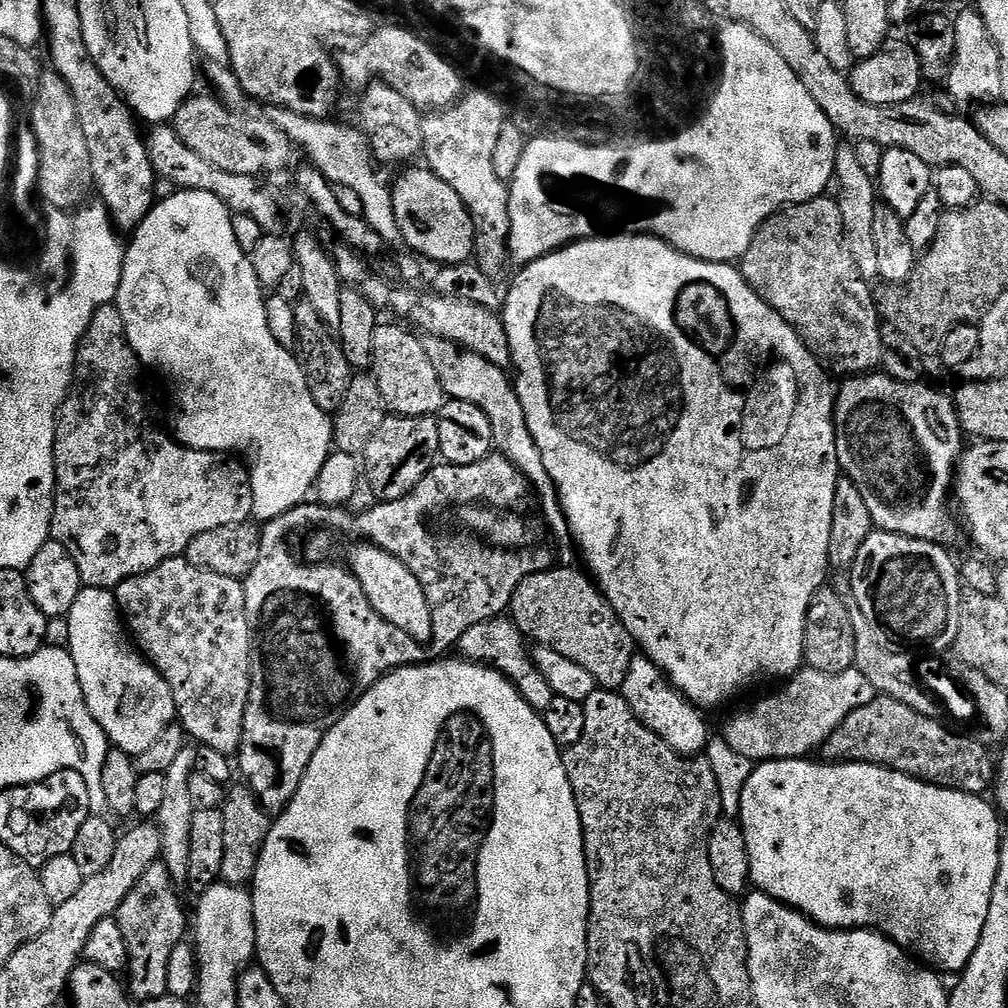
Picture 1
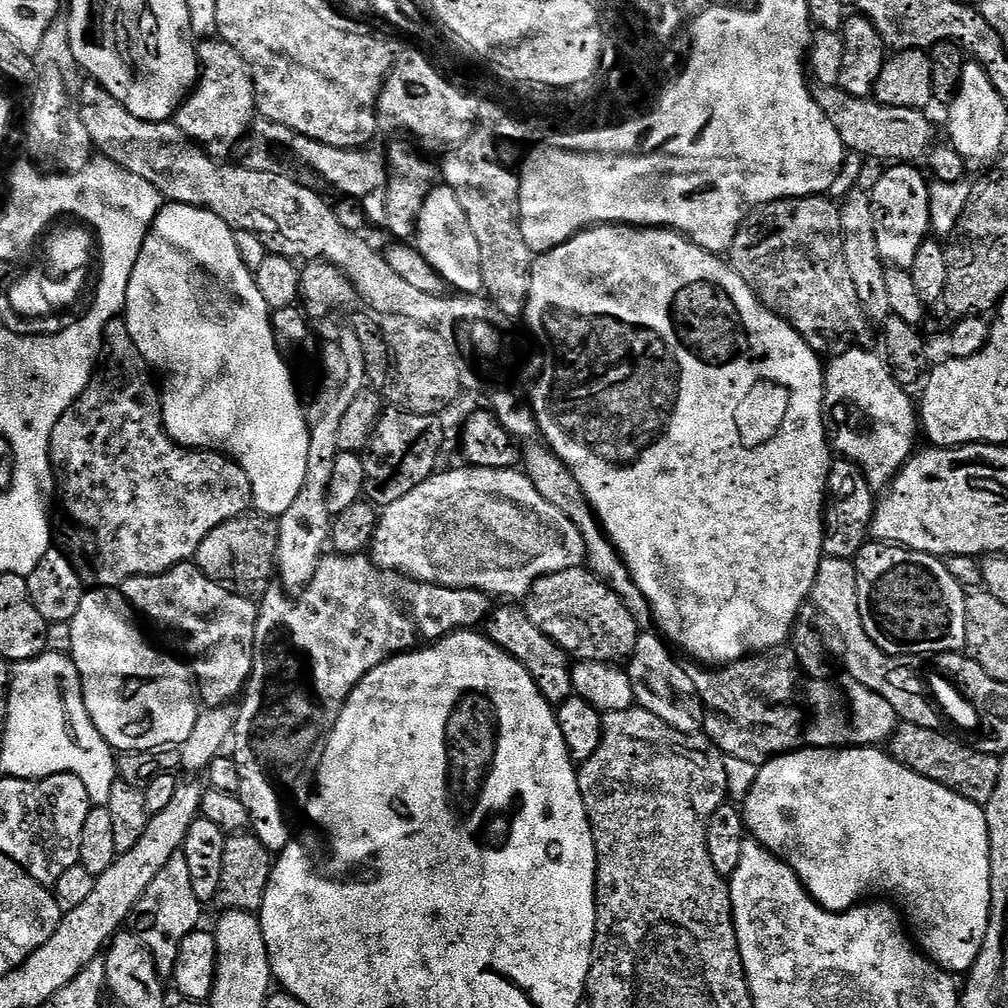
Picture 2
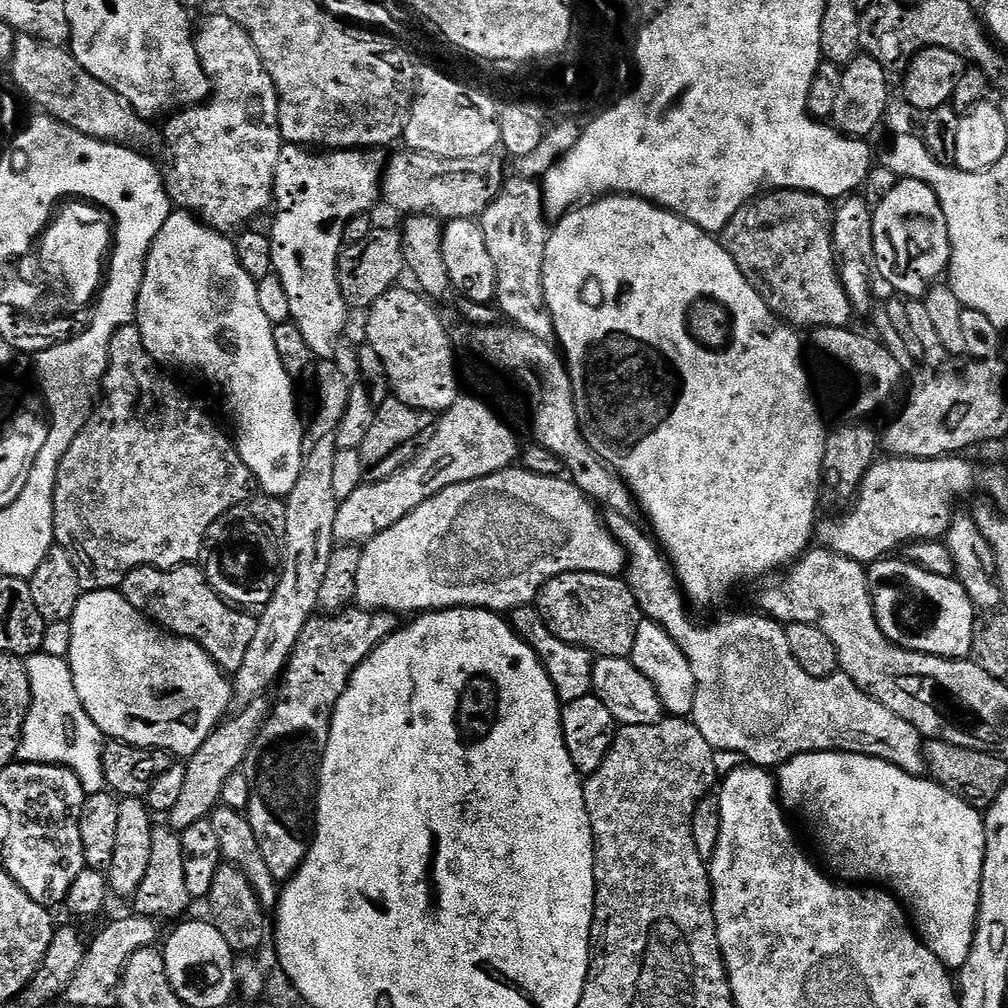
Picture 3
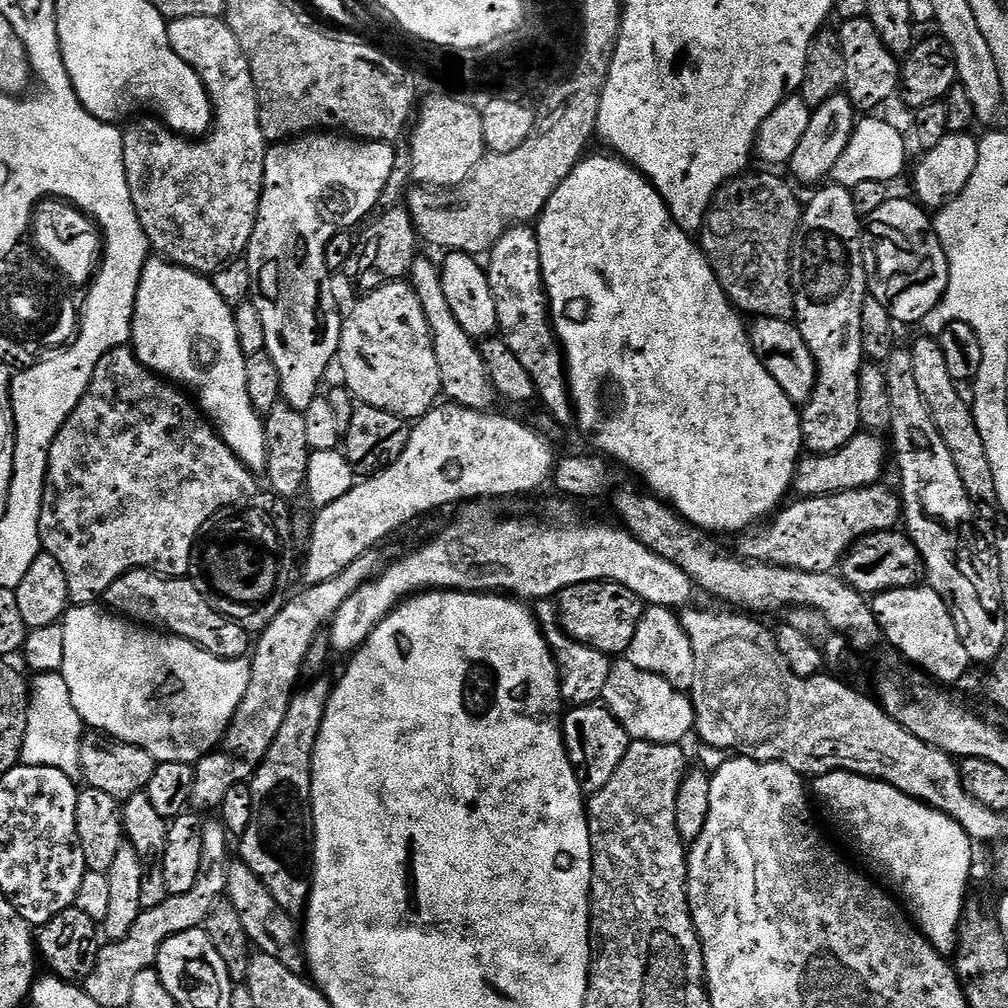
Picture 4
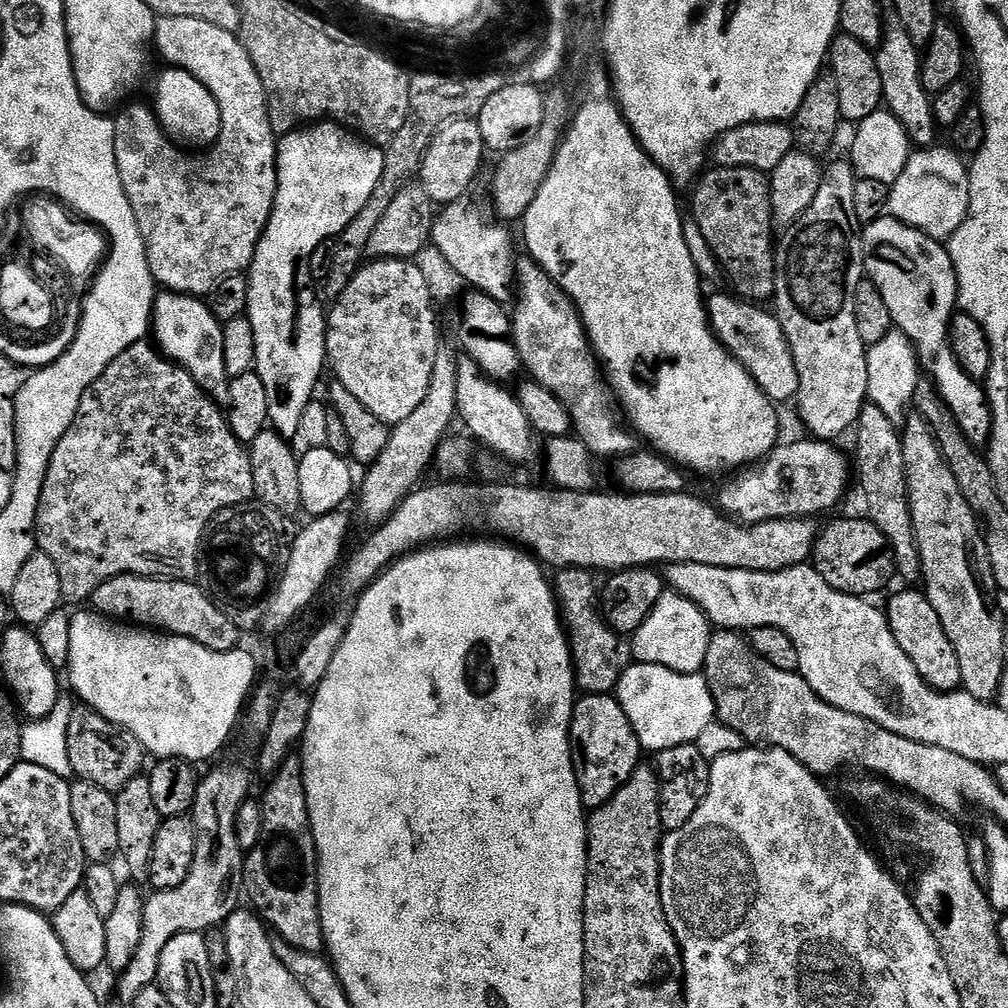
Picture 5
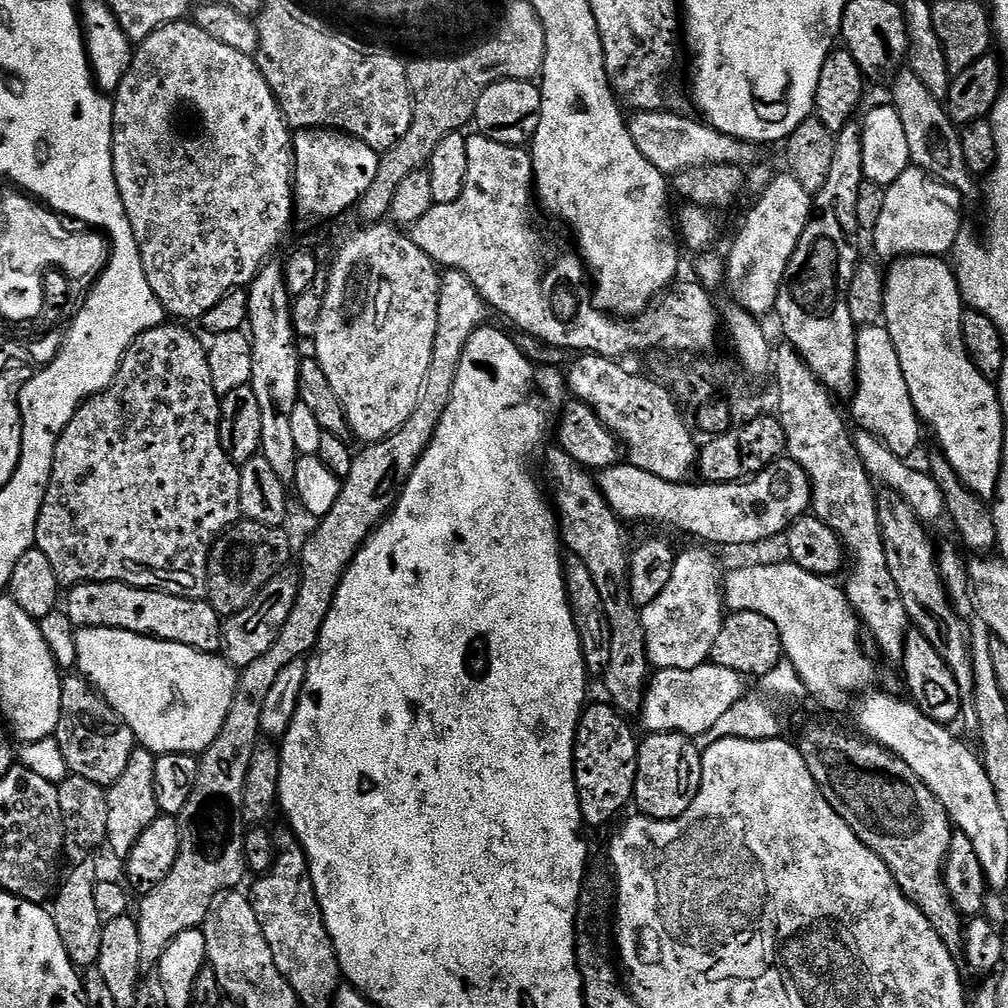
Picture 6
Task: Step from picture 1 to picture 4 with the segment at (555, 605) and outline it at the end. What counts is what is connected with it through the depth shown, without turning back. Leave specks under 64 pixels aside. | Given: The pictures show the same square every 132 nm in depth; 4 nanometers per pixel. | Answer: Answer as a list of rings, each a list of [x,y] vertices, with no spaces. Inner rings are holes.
[[[597,582],[562,590],[558,593],[558,607],[562,626],[578,642],[620,658],[627,653],[630,642],[634,642],[634,630],[638,630],[646,605],[634,590],[626,590],[626,586]]]

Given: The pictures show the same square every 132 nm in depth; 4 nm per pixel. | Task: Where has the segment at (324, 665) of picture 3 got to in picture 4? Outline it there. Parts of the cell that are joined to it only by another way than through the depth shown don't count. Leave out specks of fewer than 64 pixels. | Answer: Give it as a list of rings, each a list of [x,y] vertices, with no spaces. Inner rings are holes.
[[[324,678],[313,679],[309,684],[312,684],[309,688],[301,687],[293,696],[290,710],[286,710],[286,722],[282,722],[282,730],[278,730],[278,738],[274,738],[274,746],[270,746],[266,758],[252,775],[254,818],[248,831],[238,840],[239,859],[250,866],[254,874],[258,874],[266,890],[274,894],[274,902],[278,902],[282,910],[293,914],[303,913],[307,909],[308,896],[312,892],[312,850],[316,838],[316,830],[312,826],[312,759],[333,690],[333,685],[327,684]]]

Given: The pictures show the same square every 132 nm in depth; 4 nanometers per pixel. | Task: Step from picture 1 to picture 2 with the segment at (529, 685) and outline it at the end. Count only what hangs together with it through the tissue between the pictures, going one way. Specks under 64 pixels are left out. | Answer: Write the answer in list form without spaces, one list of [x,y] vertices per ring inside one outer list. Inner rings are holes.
[[[519,603],[501,604],[504,604],[501,608],[500,605],[493,607],[488,614],[488,619],[484,621],[482,625],[484,635],[490,642],[494,642],[494,646],[506,650],[506,654],[510,654],[522,666],[526,666],[526,674],[534,678],[538,690],[544,695],[548,704],[558,706],[569,700],[574,693],[572,691],[573,661],[568,653],[562,650],[562,646],[546,638],[546,634],[542,634],[542,630],[538,630],[534,622],[530,622],[526,610]]]

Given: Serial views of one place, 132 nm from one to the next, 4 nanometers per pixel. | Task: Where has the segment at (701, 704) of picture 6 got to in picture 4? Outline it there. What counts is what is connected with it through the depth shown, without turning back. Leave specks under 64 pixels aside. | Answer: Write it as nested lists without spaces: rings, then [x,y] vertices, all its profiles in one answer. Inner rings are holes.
[[[626,658],[617,659],[613,663],[602,703],[611,710],[614,718],[618,718],[632,740],[680,744],[696,726],[696,711],[687,691],[670,686],[670,682],[666,682],[658,674],[638,670],[638,666],[634,666]]]

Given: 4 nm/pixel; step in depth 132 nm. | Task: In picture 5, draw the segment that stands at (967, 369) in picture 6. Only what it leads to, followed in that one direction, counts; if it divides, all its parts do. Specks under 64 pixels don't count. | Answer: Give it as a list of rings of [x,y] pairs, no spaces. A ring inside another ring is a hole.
[[[887,214],[863,225],[862,237],[867,279],[882,290],[893,325],[903,331],[916,348],[923,375],[934,383],[938,395],[953,412],[965,438],[977,446],[987,445],[992,425],[988,393],[984,391],[981,381],[963,372],[949,344],[948,331],[958,305],[956,275],[947,247],[941,241],[922,234],[922,230]]]

